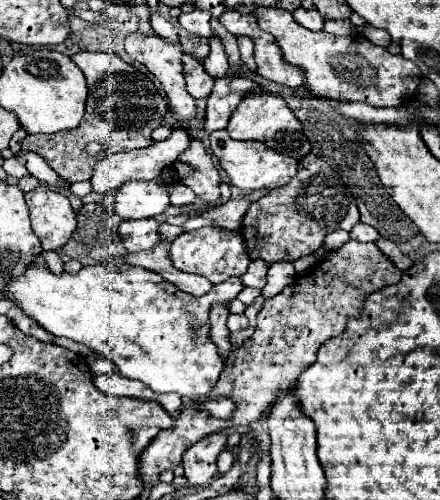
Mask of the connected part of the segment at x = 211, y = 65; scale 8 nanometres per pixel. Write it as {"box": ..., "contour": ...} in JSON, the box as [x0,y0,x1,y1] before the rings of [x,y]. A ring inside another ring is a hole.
{"box":[204,37,230,79],"contour":[[[210,37],[210,53],[204,59],[204,67],[206,67],[206,73],[212,75],[214,79],[224,77],[228,67],[230,67],[228,59],[226,59],[226,53],[224,53],[224,47],[222,47],[218,37]]]}

